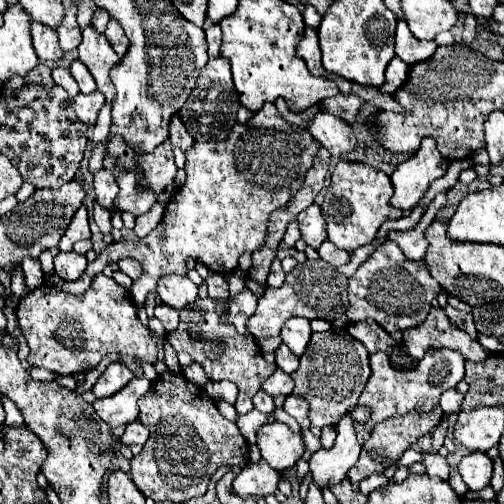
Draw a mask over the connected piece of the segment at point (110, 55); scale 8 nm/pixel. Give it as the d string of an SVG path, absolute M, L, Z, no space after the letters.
M92 24L82 30L82 44L78 46L80 62L90 70L94 76L98 90L106 96L106 102L114 100L114 86L108 76L110 68L120 62L120 56L112 50L112 44L108 42L106 34L100 34Z

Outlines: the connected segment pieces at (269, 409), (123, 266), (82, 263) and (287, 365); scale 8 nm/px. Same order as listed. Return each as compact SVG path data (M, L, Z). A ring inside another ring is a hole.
M258 392L256 396L254 396L254 408L256 410L260 410L260 412L264 412L264 414L272 414L274 412L274 400L266 394L266 392Z
M122 258L122 260L118 262L118 266L120 266L120 270L122 270L124 274L128 274L132 280L136 280L136 278L142 274L142 266L140 266L138 260L134 260L134 258Z
M59 252L54 258L54 270L64 280L78 280L86 270L86 256L76 252Z
M280 344L280 348L276 350L276 366L280 370L284 370L286 374L292 374L298 368L298 356L294 356L288 346Z

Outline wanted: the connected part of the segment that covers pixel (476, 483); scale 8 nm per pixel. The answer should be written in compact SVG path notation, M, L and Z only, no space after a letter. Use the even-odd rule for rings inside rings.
M472 452L462 458L462 462L458 464L458 472L468 484L468 490L482 490L490 484L492 460L484 452Z

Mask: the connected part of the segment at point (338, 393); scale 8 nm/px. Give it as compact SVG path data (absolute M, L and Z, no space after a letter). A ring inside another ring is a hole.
M342 330L314 332L306 352L300 356L300 368L292 374L296 382L292 394L308 402L311 425L320 427L320 419L341 419L358 402L368 376L368 350L356 338Z

